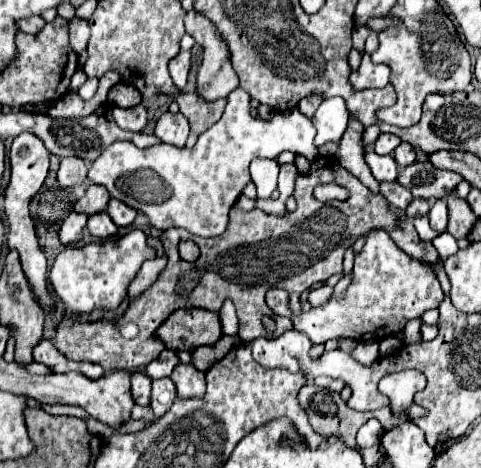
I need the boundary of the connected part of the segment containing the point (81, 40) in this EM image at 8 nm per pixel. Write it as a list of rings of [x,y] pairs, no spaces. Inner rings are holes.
[[[73,18],[69,20],[69,41],[73,50],[79,54],[83,48],[87,48],[87,40],[90,38],[90,27],[87,20],[83,18]]]

